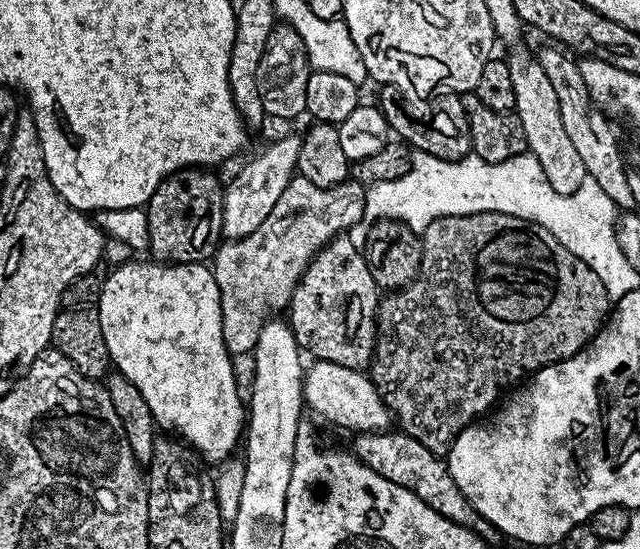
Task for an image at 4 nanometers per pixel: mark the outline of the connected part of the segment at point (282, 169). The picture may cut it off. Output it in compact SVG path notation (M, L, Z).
M286 135L272 142L262 153L250 160L230 181L225 184L222 196L221 227L225 240L238 241L256 231L272 213L276 200L296 175L301 138Z

